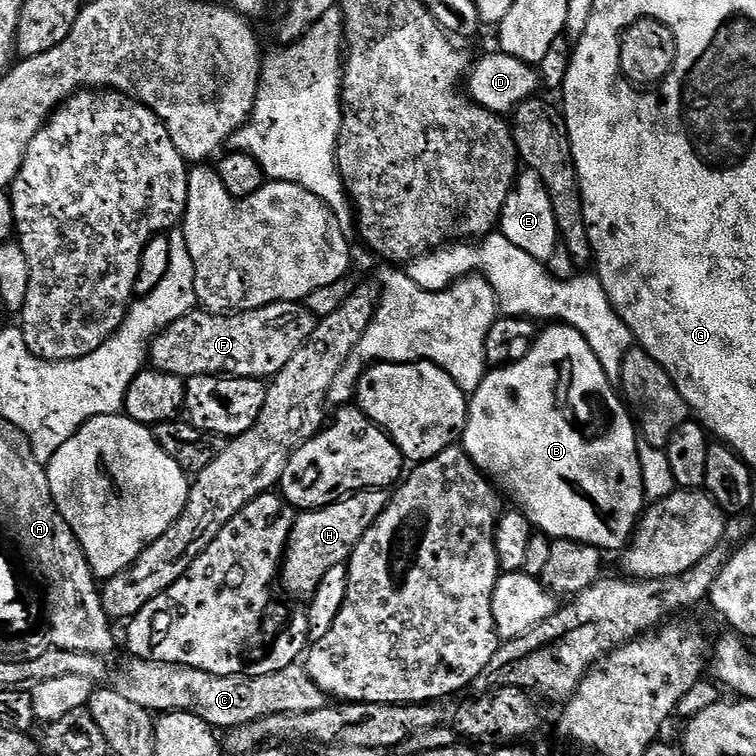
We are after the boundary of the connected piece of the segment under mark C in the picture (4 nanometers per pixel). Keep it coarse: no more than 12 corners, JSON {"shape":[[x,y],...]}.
{"shape":[[128,658],[110,684],[147,712],[214,730],[322,710],[300,662],[219,676]]}

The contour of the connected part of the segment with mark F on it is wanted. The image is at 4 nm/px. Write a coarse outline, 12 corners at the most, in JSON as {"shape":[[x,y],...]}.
{"shape":[[299,300],[193,310],[152,339],[175,376],[274,378],[314,334]]}

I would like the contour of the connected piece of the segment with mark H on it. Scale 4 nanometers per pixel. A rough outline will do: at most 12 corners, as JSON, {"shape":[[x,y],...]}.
{"shape":[[367,488],[297,515],[279,583],[311,598],[386,510]]}

